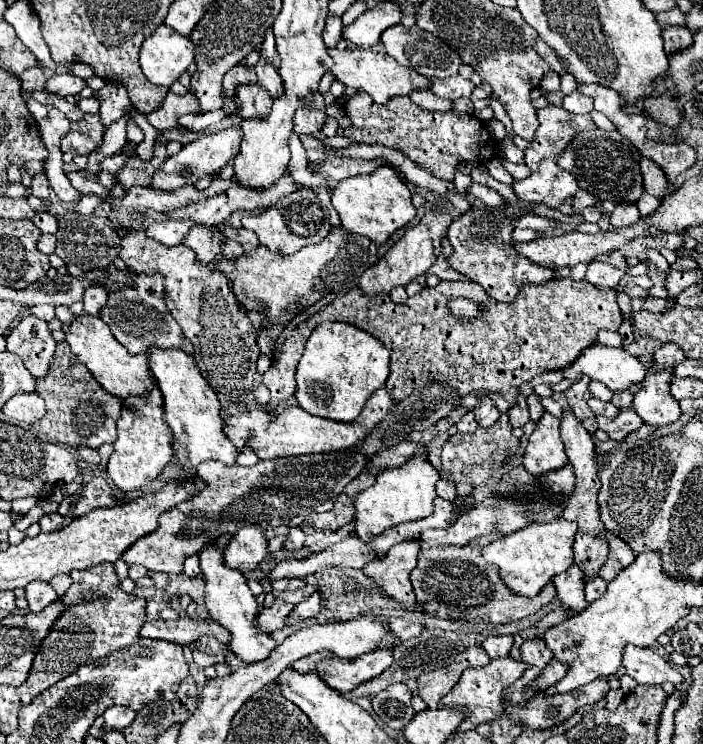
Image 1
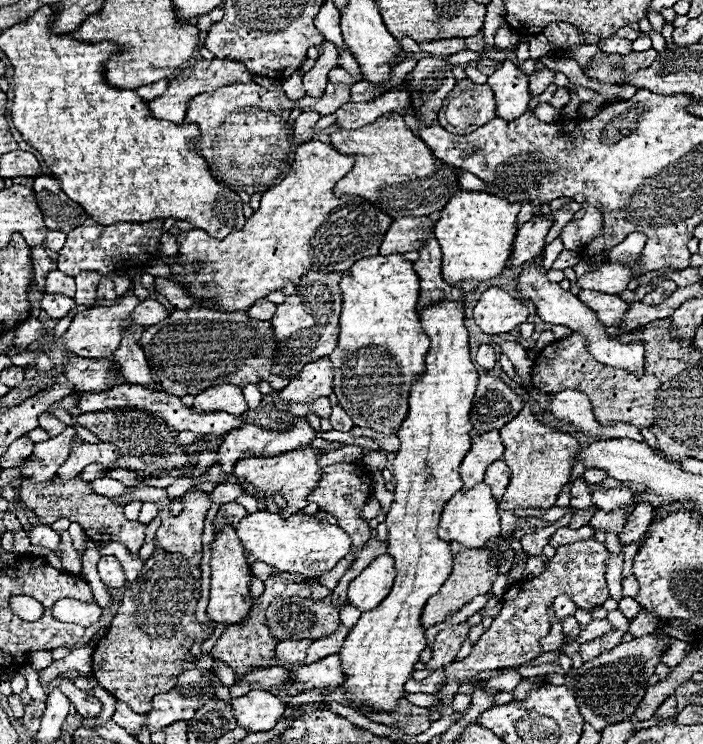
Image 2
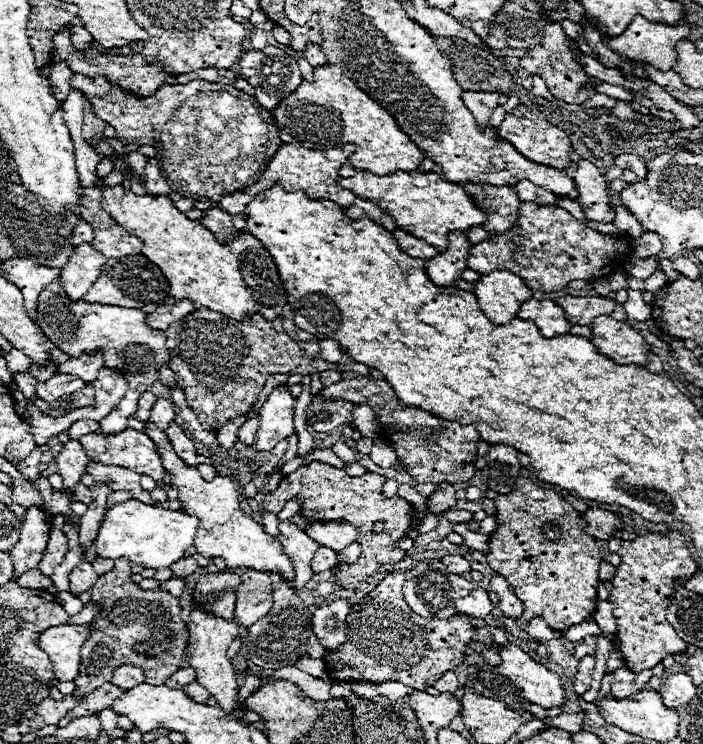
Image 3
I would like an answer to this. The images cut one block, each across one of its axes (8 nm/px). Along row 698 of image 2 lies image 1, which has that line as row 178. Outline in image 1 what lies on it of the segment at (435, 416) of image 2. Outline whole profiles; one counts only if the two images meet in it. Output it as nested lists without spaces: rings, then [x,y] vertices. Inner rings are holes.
[[[382,166],[382,170],[368,176],[342,180],[332,194],[332,206],[336,208],[344,230],[366,236],[376,244],[386,244],[398,228],[404,228],[416,218],[416,208],[410,202],[410,190],[388,166]]]

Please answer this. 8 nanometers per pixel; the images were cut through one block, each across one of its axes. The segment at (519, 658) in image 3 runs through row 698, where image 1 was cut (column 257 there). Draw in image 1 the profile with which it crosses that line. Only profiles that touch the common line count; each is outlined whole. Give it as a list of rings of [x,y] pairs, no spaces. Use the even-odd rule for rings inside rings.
[[[244,526],[228,542],[224,550],[224,566],[236,568],[242,574],[246,574],[254,570],[266,554],[268,550],[264,530],[260,526]]]

